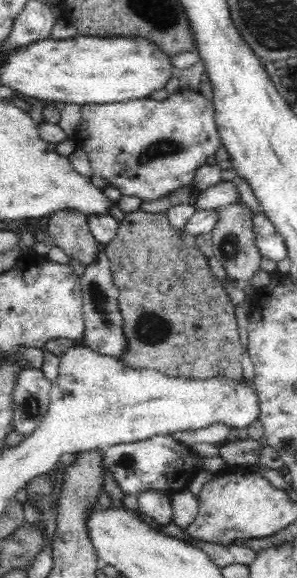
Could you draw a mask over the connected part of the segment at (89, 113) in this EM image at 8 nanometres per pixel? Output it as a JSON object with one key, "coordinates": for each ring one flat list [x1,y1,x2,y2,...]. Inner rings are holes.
{"coordinates":[[181,90,157,102,151,98,145,100,125,100,119,104,85,104,81,106,81,124,79,124,79,146,87,152,95,176,101,176,109,188,117,188,121,196,133,196,143,202,155,202,175,194,179,188,195,186,195,176,201,166,207,166,207,160,223,148,219,128,215,124,215,108,201,92]]}

